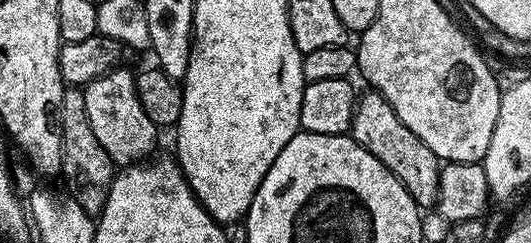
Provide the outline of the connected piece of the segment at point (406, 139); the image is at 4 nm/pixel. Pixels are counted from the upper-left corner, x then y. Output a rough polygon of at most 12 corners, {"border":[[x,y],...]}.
{"border":[[381,93],[357,100],[350,136],[435,206],[442,162]]}

